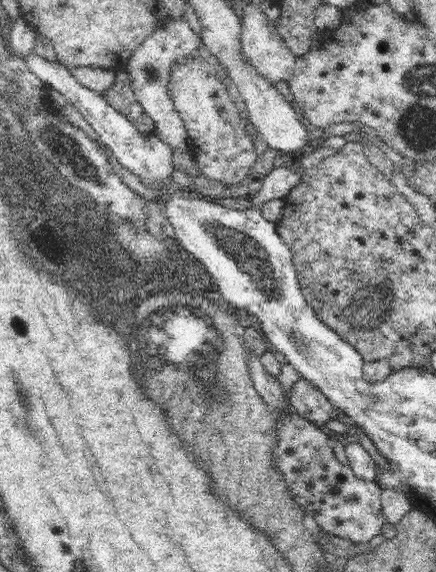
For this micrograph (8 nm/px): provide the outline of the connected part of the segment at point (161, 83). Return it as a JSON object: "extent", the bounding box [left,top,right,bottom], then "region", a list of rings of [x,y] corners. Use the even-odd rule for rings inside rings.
{"extent":[125,17,202,149],"region":[[[165,17],[159,19],[155,32],[148,36],[133,51],[129,63],[126,64],[125,71],[132,83],[132,90],[137,97],[137,101],[150,115],[155,122],[153,133],[164,143],[171,145],[171,149],[176,148],[189,149],[189,138],[185,129],[183,120],[179,117],[179,113],[175,110],[173,101],[169,96],[169,80],[171,80],[171,70],[175,64],[183,62],[183,59],[193,58],[197,53],[202,38],[191,28],[187,19],[181,17]]]}

